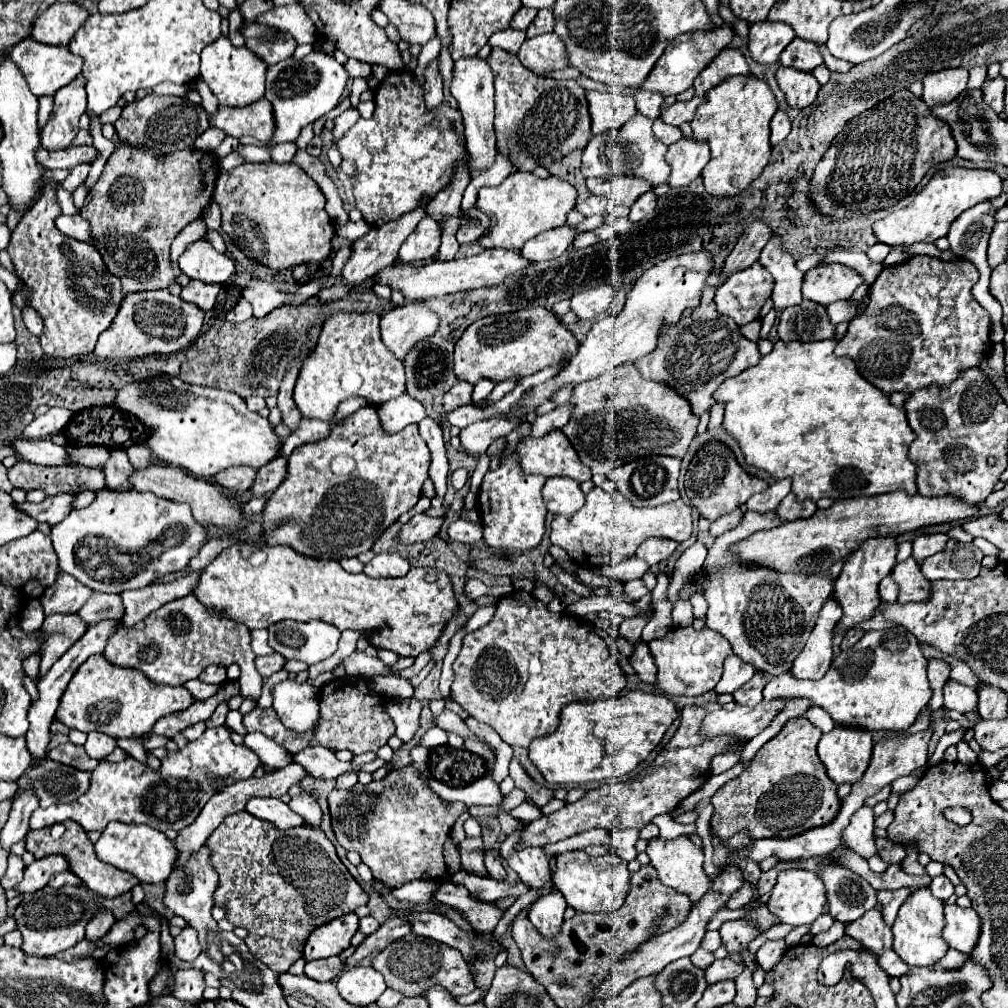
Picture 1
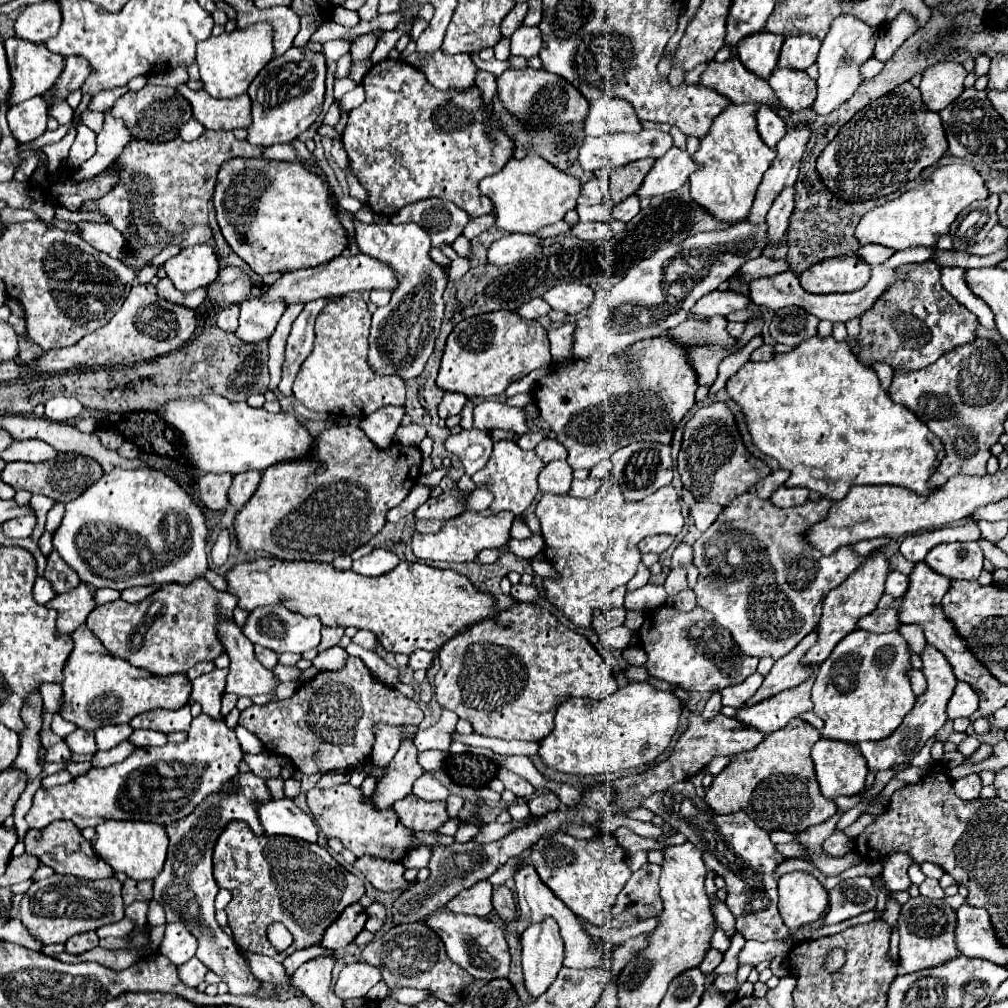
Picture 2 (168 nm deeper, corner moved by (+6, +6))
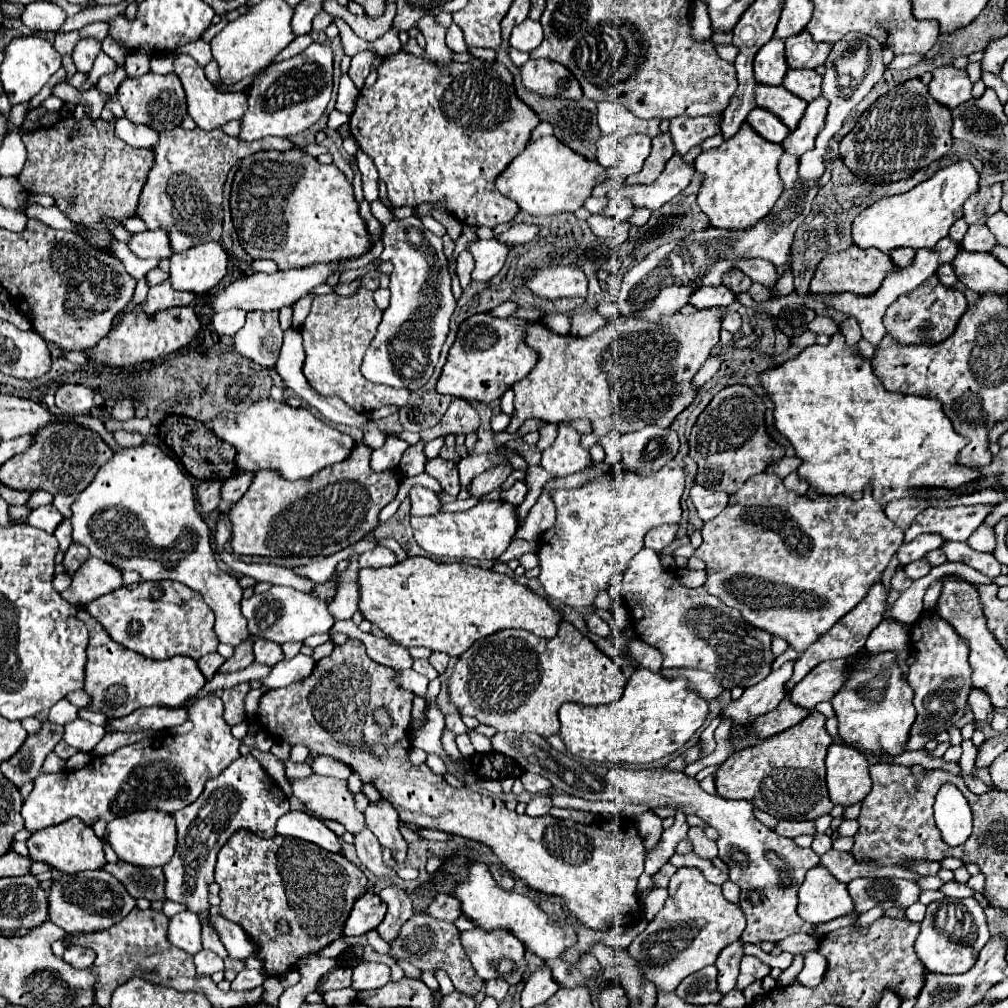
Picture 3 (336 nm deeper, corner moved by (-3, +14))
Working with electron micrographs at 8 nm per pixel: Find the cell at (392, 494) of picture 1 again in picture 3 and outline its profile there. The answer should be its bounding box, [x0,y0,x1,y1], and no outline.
[228,443,400,557]

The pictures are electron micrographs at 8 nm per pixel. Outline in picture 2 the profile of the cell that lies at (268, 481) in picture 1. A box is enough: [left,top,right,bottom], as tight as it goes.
[229,469,261,509]

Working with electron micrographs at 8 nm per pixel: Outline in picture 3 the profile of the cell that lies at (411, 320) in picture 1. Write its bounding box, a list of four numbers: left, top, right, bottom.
[360,217,456,391]

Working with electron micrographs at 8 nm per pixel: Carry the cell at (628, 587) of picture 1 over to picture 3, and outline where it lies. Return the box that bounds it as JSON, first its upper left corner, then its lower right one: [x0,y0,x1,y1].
[620,547,774,689]

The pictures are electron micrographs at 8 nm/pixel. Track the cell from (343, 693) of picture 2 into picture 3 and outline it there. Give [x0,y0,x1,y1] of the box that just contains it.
[258,639,646,929]

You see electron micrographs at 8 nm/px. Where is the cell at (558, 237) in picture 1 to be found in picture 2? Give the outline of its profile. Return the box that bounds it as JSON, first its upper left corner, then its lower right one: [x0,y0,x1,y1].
[487,233,543,265]

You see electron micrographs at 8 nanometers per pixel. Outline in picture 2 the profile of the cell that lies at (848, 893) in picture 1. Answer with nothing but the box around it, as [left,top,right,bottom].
[804,877,877,928]

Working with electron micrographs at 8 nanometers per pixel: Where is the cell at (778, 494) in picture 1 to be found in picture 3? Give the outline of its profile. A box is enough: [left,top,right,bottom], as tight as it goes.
[766,457,800,479]

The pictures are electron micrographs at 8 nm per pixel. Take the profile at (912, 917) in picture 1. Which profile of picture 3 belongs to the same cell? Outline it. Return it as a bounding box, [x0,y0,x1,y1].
[916,899,990,975]

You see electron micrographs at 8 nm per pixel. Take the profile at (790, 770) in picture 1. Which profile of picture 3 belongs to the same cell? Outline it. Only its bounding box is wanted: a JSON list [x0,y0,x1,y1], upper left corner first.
[714,711,834,821]

